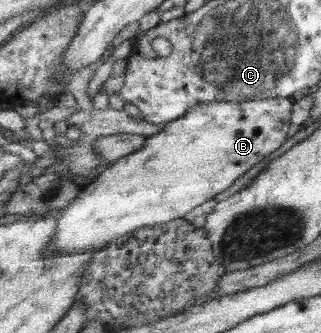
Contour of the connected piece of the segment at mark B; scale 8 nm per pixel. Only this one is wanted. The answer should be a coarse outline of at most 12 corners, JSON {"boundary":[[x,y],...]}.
{"boundary":[[290,98],[196,105],[87,182],[48,251],[183,218],[290,133]]}

